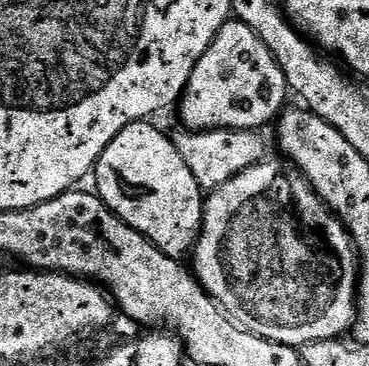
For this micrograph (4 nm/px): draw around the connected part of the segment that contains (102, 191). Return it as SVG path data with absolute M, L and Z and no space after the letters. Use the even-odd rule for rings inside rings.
M150 121L130 123L120 129L120 133L116 133L114 140L106 146L104 153L95 163L92 180L94 179L95 185L98 186L98 198L105 201L116 217L139 231L149 243L160 249L160 253L182 261L193 252L194 244L202 233L204 188L198 184L196 177L192 177L192 169L184 165L184 157L180 157L173 138L169 134L166 136L160 128L153 127L152 124Z

